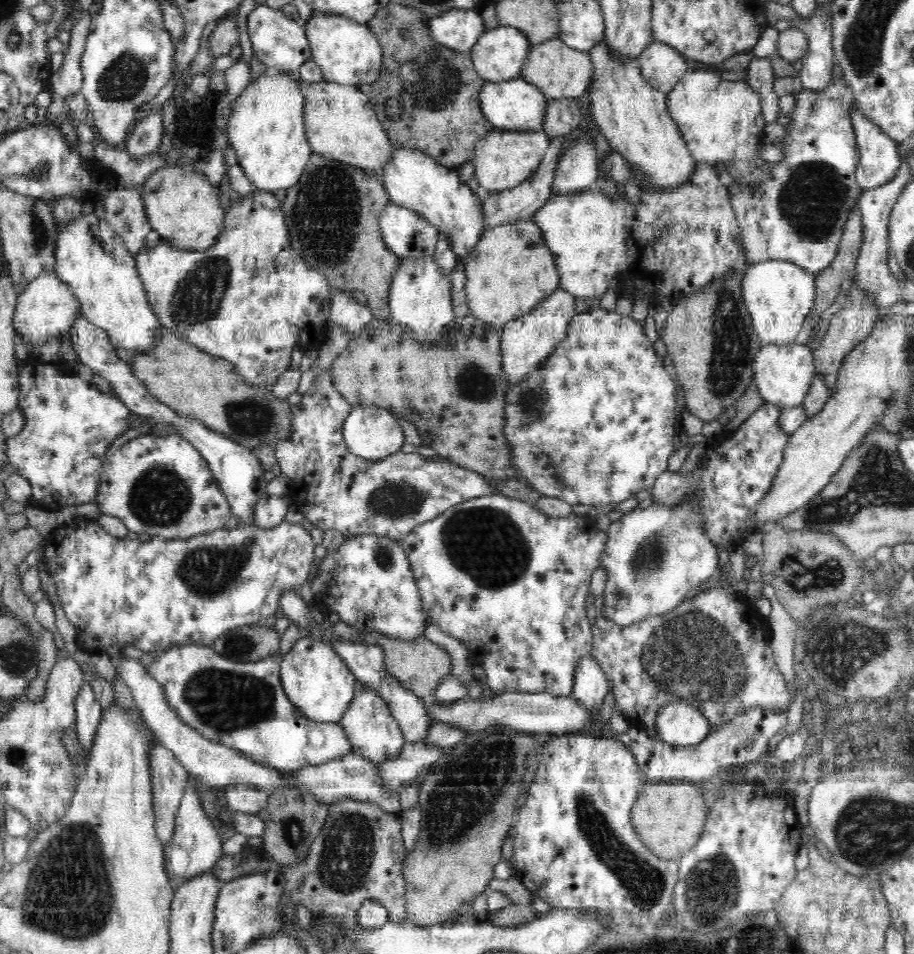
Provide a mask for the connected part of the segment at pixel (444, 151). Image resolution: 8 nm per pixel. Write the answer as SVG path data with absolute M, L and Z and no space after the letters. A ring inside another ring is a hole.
M388 3L368 20L367 27L376 35L380 43L383 57L380 78L372 83L360 83L356 86L366 95L372 109L376 111L388 140L394 149L420 150L431 156L438 164L450 169L460 167L474 160L475 144L484 139L493 129L481 111L480 92L484 81L474 69L472 60L467 53L455 51L434 42L428 30L429 19L422 11L403 4ZM396 96L404 107L400 120L392 120L386 113L386 102L389 97Z

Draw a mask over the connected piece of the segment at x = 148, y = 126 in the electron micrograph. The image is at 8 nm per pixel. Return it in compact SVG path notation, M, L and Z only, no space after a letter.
M152 108L150 115L136 122L125 149L134 160L157 152L163 137L162 111Z

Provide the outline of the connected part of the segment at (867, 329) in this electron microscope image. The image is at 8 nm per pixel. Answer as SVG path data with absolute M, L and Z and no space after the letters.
M853 282L846 293L846 299L842 304L842 308L832 315L820 348L813 351L815 371L826 379L826 385L828 385L830 394L834 388L841 362L854 346L858 346L859 342L864 340L864 338L868 338L867 336L871 333L876 319L879 317L878 309L874 305L874 301L870 297L866 297L864 291L858 285L854 285Z

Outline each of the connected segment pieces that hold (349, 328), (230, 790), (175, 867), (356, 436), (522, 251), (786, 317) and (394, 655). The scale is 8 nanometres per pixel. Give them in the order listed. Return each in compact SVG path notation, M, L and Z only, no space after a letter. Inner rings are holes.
M334 291L330 320L339 324L350 336L363 329L373 318L370 308L358 302L350 291Z
M231 784L224 786L223 792L233 812L258 814L260 810L268 806L269 795L252 785Z
M191 783L185 788L175 816L175 830L172 840L163 848L166 874L174 888L178 888L193 876L209 871L220 860L222 839L214 829L213 823L202 808L202 801Z
M373 405L352 408L344 420L342 432L347 449L352 454L374 462L398 452L404 444L404 433L396 416L389 410Z
M531 217L484 231L465 258L462 269L467 278L465 291L469 314L500 331L506 323L528 314L560 284L555 256L545 245L542 231Z
M764 260L750 265L743 274L742 292L753 329L762 346L795 344L805 318L815 301L816 273L808 272L788 260Z
M369 632L361 636L366 645L381 646L384 651L384 667L391 676L394 676L403 688L419 697L429 699L434 696L440 681L452 674L450 672L450 656L437 644L430 642L423 636L418 640L398 640L380 635L378 632Z

